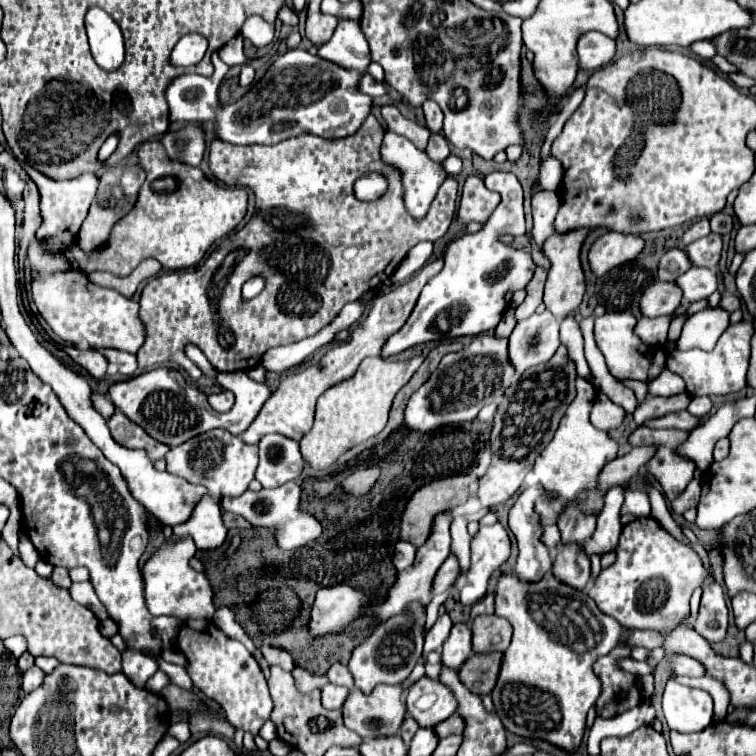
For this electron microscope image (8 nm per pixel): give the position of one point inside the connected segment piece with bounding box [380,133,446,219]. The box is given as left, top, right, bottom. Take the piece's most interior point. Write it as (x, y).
(421, 177)

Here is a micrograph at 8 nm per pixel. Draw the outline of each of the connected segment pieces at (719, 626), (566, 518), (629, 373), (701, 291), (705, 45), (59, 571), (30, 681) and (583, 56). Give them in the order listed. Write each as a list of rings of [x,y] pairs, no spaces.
[[[718,583],[706,585],[702,591],[700,613],[694,629],[709,643],[724,641],[728,631],[728,607],[724,599],[724,589]]]
[[[568,507],[568,511],[564,511],[564,515],[560,515],[558,529],[562,533],[564,543],[584,541],[586,537],[592,537],[592,533],[596,529],[596,515],[588,515],[588,519],[584,519],[584,515],[580,515],[580,511],[576,511],[576,507]]]
[[[616,311],[616,313],[604,313],[602,317],[596,317],[594,323],[594,335],[596,335],[596,343],[602,351],[602,355],[606,357],[606,365],[610,369],[610,373],[614,377],[620,379],[640,379],[640,381],[650,381],[652,377],[656,377],[664,365],[666,365],[666,353],[658,347],[648,347],[644,345],[636,335],[634,335],[634,325],[636,325],[636,317],[624,313],[624,311]]]
[[[704,267],[688,269],[684,275],[680,275],[680,279],[674,279],[674,283],[682,289],[684,299],[690,303],[710,297],[718,287],[716,273],[712,269],[704,269]]]
[[[700,41],[700,43],[692,43],[690,51],[692,51],[694,55],[702,57],[702,59],[710,59],[710,57],[714,57],[714,55],[716,55],[716,49],[714,49],[714,45],[712,45],[710,41]]]
[[[54,567],[54,571],[52,571],[52,575],[50,575],[50,579],[56,583],[56,585],[60,585],[60,587],[70,587],[70,575],[68,575],[68,569],[64,569],[64,567]]]
[[[32,665],[30,669],[26,669],[26,671],[22,673],[22,689],[24,689],[26,693],[34,691],[34,689],[42,683],[42,677],[44,677],[44,671],[42,671],[40,667]]]
[[[588,31],[578,39],[578,55],[582,69],[598,69],[606,65],[616,51],[614,39],[606,37],[604,33]]]

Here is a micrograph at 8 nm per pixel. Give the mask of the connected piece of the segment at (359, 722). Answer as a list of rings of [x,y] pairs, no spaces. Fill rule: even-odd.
[[[380,685],[380,687],[374,687],[372,695],[364,695],[362,691],[356,691],[354,687],[350,689],[348,699],[344,701],[342,715],[344,715],[344,725],[356,731],[364,741],[374,739],[378,735],[396,735],[406,715],[402,687],[400,685]]]

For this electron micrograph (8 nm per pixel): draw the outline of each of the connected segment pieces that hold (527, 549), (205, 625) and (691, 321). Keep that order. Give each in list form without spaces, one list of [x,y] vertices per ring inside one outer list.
[[[540,485],[524,489],[510,509],[510,529],[518,541],[518,561],[514,569],[524,581],[538,581],[552,569],[550,551],[542,543],[544,525],[534,511],[536,499],[544,499],[544,487]]]
[[[206,619],[184,621],[176,645],[188,659],[188,675],[192,677],[194,687],[198,687],[208,699],[216,701],[236,729],[258,735],[260,727],[270,719],[272,699],[262,671],[246,647],[240,641],[226,637]]]
[[[682,303],[674,311],[674,317],[682,317],[682,315],[686,315],[686,319],[684,319],[682,333],[676,341],[676,349],[680,349],[680,351],[694,349],[694,347],[712,351],[718,337],[728,327],[728,311],[724,311],[720,307],[688,315],[688,307]]]

